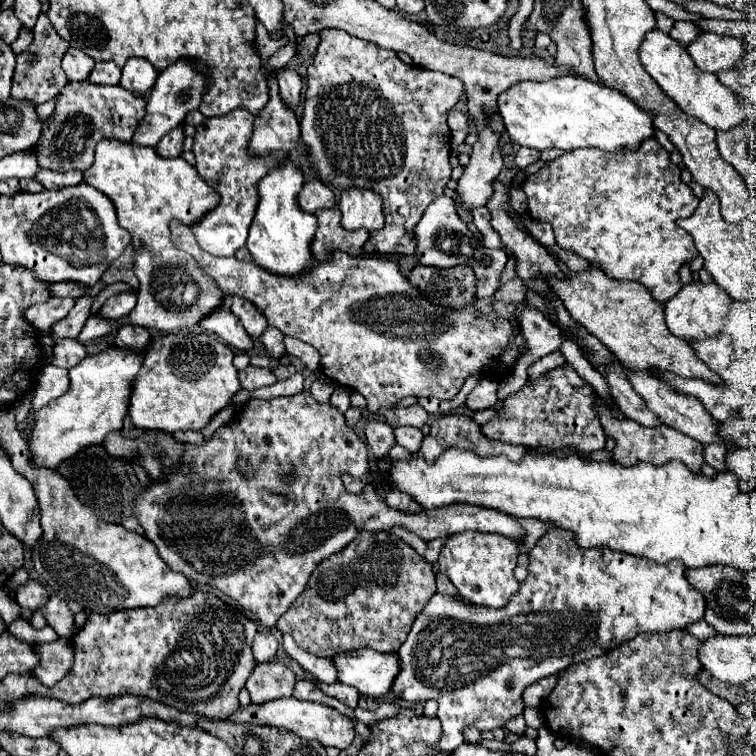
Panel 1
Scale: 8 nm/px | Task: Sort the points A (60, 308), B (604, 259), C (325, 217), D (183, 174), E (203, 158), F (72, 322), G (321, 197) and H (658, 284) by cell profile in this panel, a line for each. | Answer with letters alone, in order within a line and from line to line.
A
B H
C
D
E
F
G

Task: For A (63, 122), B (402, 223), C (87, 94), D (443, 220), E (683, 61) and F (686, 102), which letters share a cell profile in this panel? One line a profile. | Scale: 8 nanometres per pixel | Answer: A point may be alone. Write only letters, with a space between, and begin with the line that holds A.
A C
B
D
E F

